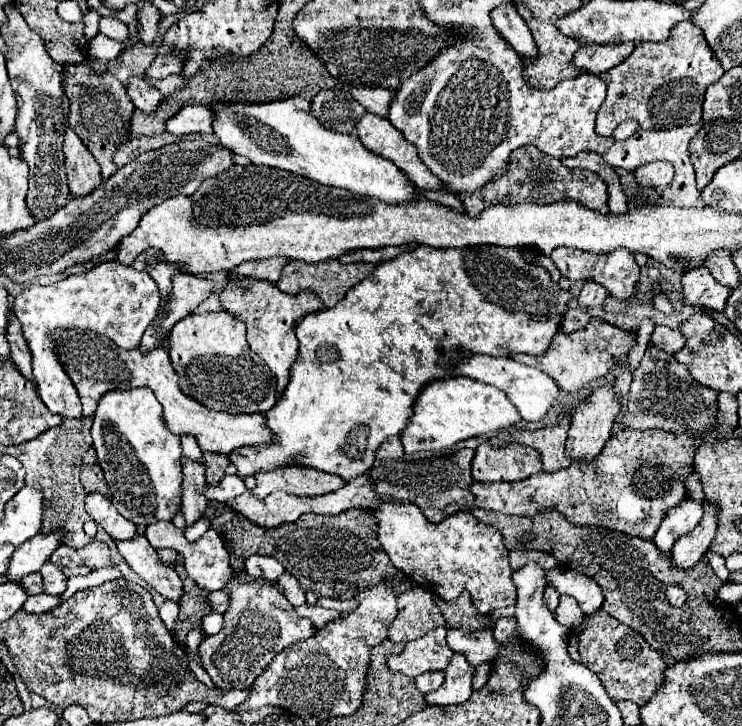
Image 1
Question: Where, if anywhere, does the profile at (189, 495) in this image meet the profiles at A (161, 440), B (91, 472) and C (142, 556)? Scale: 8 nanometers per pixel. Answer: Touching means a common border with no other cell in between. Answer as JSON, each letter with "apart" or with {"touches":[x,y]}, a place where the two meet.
{"A":{"touches":[181,481]},"B":"apart","C":"apart"}

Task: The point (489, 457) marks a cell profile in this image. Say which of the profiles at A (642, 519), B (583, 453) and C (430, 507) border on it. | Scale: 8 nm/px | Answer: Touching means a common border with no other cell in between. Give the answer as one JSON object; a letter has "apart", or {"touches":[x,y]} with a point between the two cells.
{"A":{"touches":[507,481]},"B":"apart","C":{"touches":[471,466]}}

